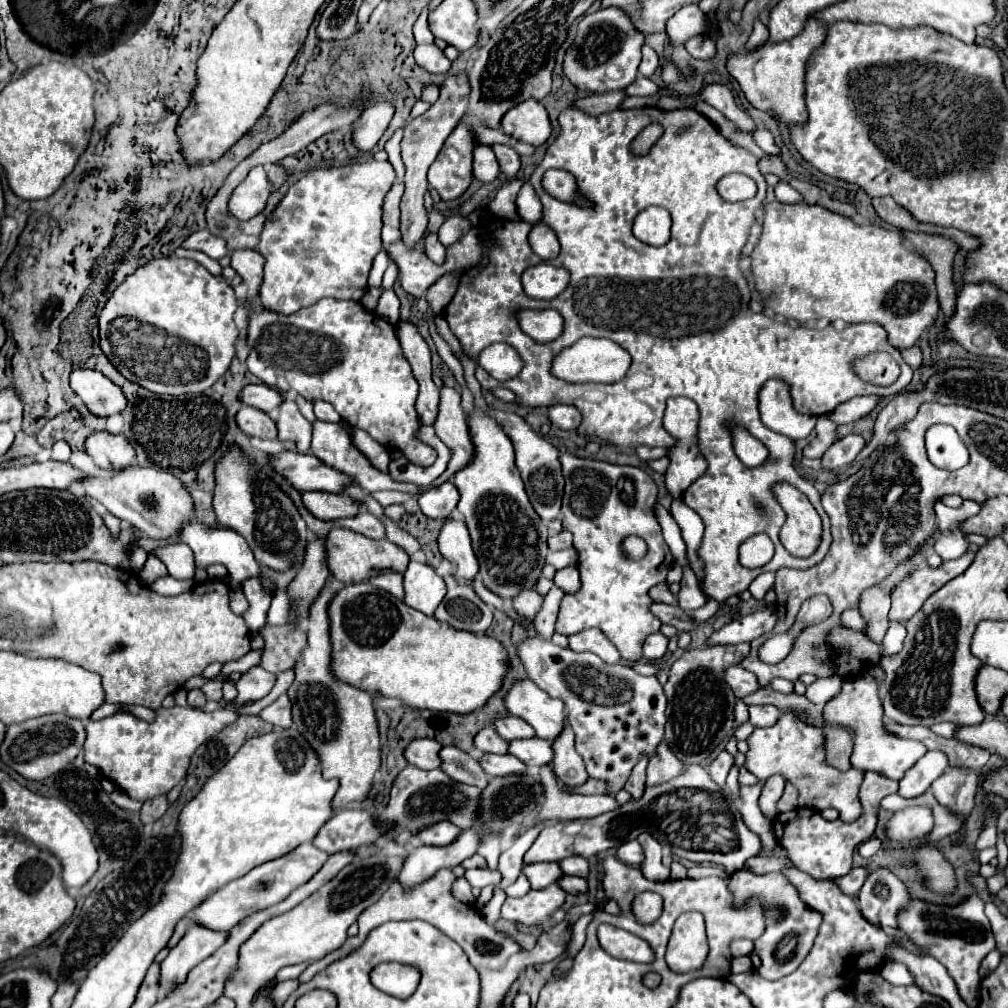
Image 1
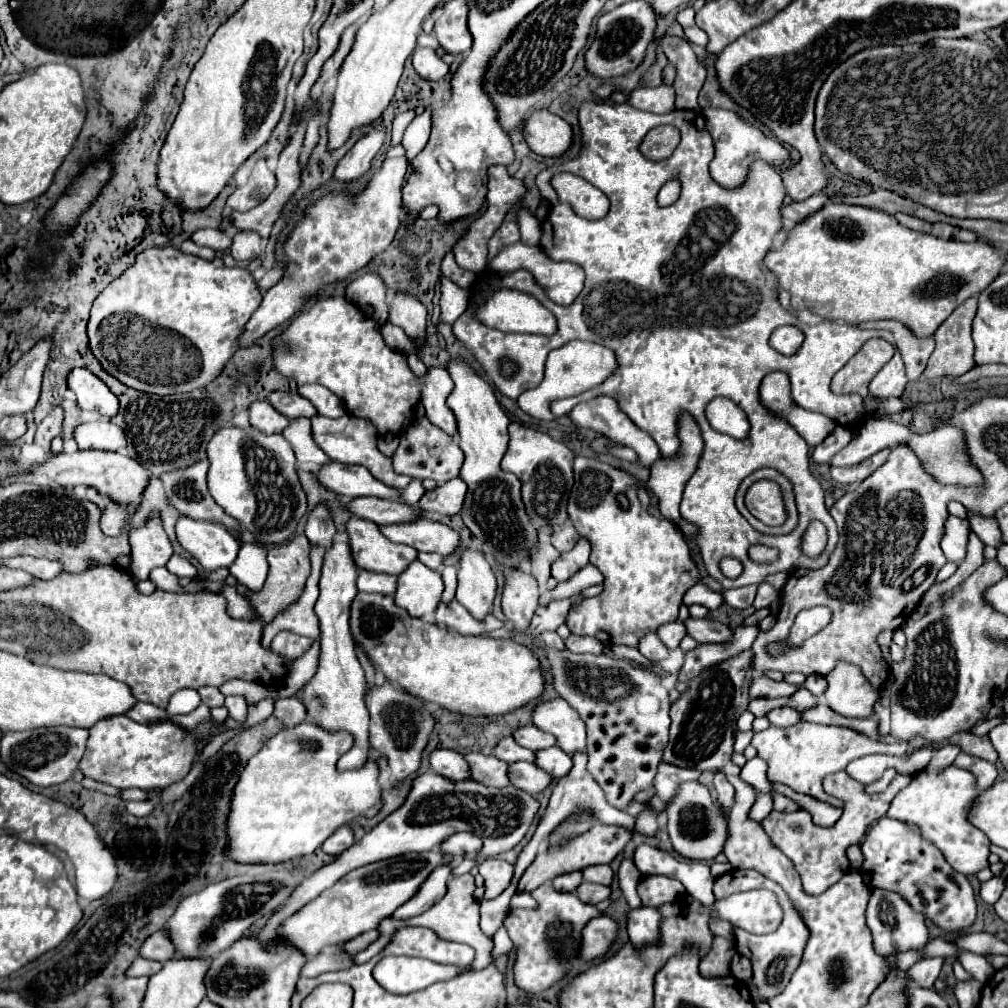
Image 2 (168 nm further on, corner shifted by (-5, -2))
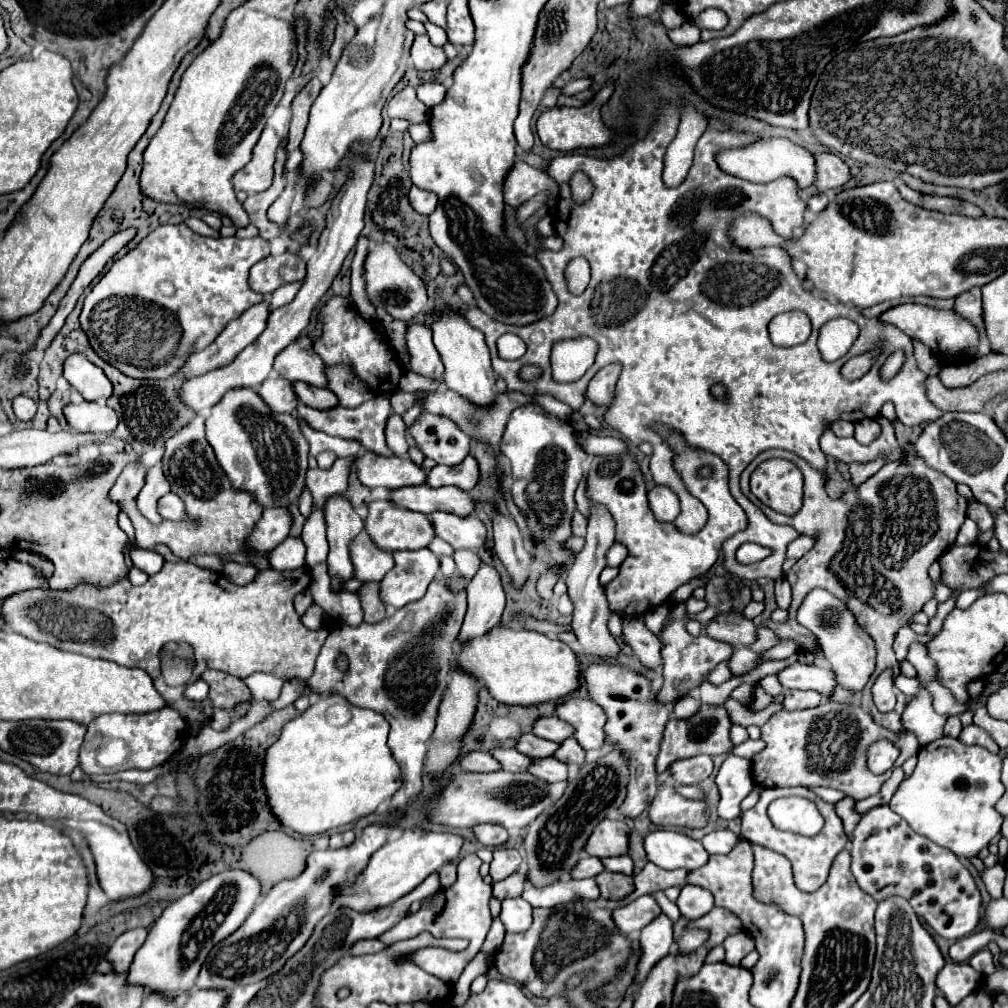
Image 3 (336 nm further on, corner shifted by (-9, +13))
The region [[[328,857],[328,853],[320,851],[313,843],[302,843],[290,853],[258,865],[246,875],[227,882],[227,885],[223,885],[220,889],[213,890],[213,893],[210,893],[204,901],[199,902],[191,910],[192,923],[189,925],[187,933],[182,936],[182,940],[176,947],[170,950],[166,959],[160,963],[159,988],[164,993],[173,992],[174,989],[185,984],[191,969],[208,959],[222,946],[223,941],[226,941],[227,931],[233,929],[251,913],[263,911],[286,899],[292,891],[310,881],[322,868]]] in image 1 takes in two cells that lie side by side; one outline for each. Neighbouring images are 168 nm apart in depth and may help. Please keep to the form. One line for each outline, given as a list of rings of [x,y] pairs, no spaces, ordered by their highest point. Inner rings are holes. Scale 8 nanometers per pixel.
[[[302,843],[290,853],[258,865],[246,875],[227,882],[227,885],[223,885],[220,889],[213,890],[213,893],[191,910],[191,922],[214,932],[230,931],[251,913],[263,911],[286,899],[292,891],[310,881],[328,857],[328,853],[320,851],[313,843]]]
[[[191,923],[182,940],[160,963],[159,988],[164,993],[173,992],[185,984],[191,969],[213,955],[226,941],[226,937],[227,932],[214,932]]]

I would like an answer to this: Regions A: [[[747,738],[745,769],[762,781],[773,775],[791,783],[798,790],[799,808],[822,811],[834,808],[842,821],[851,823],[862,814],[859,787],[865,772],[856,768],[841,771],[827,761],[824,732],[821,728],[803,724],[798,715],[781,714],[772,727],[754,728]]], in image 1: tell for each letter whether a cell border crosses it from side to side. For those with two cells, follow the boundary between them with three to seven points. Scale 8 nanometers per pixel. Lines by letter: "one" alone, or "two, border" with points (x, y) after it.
A: one

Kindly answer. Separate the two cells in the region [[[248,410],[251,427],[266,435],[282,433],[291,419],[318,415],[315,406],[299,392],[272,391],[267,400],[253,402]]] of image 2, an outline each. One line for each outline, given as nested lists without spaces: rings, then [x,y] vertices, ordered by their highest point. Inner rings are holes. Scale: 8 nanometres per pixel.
[[[272,391],[267,396],[267,400],[276,411],[279,411],[290,420],[297,417],[310,418],[318,415],[315,406],[312,406],[312,403],[303,398],[302,395],[299,395],[299,392]]]
[[[269,400],[253,402],[248,410],[251,427],[266,435],[282,433],[290,422],[289,418],[271,406]]]

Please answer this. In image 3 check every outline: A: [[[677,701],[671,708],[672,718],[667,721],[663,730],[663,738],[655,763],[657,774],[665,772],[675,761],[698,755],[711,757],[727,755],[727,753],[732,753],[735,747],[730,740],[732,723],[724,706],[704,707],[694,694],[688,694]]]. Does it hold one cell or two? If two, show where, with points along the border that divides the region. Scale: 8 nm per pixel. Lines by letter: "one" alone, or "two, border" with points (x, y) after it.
A: two, border (702, 705), (690, 717), (684, 719), (672, 718)

